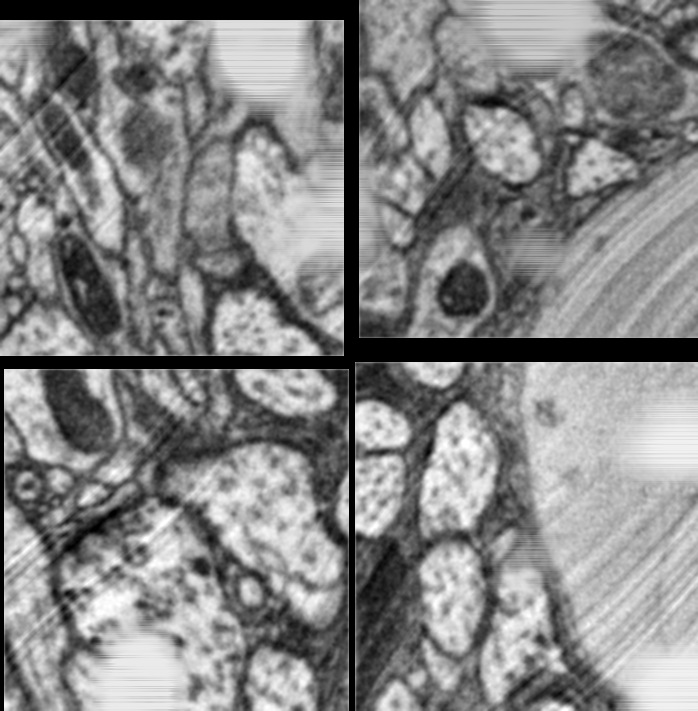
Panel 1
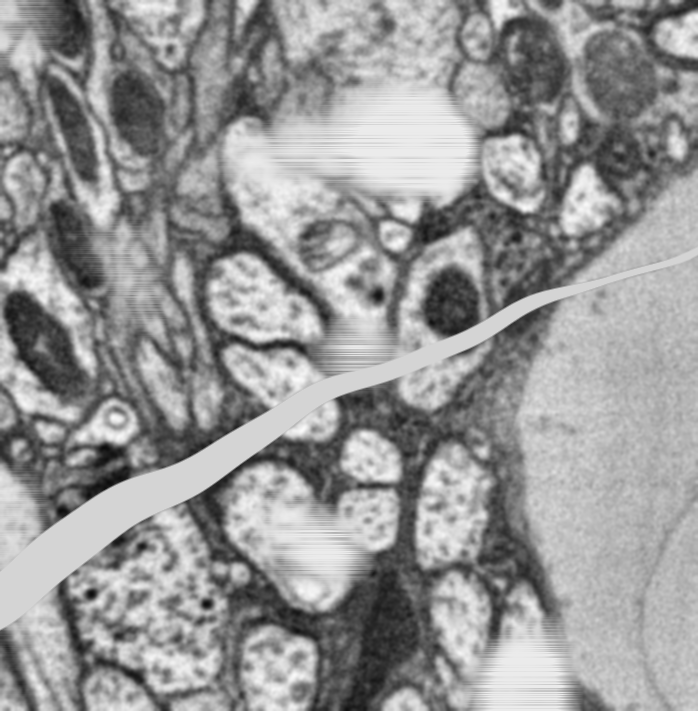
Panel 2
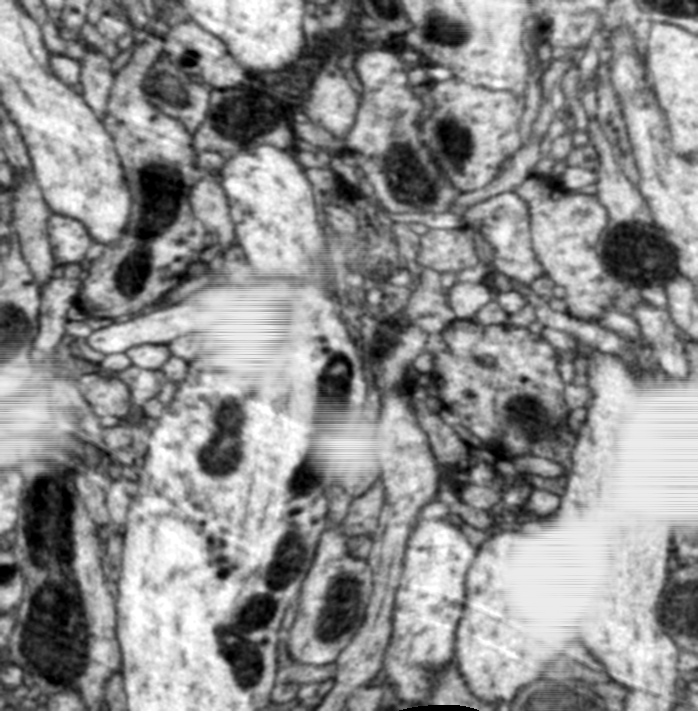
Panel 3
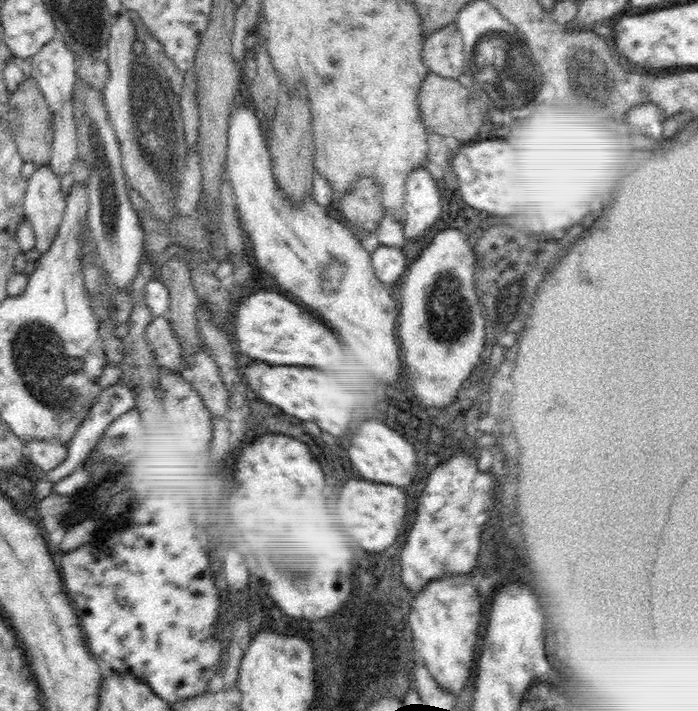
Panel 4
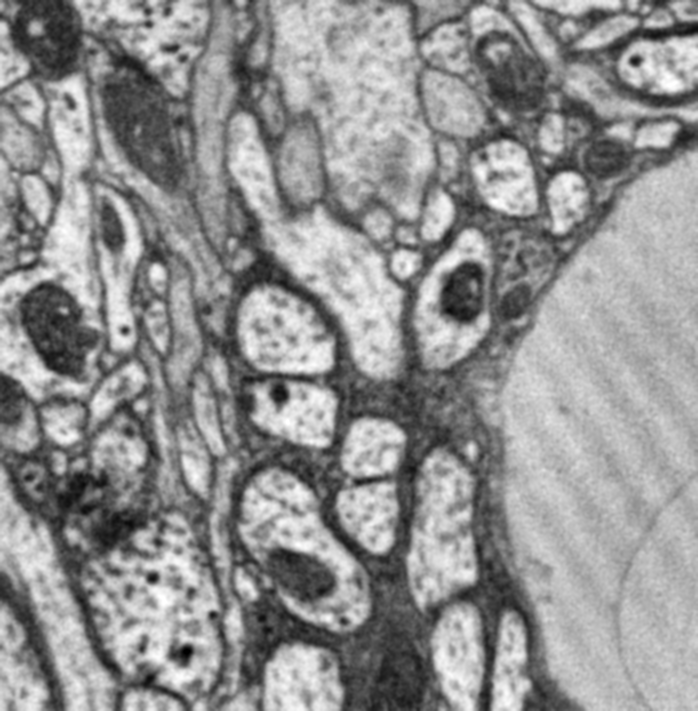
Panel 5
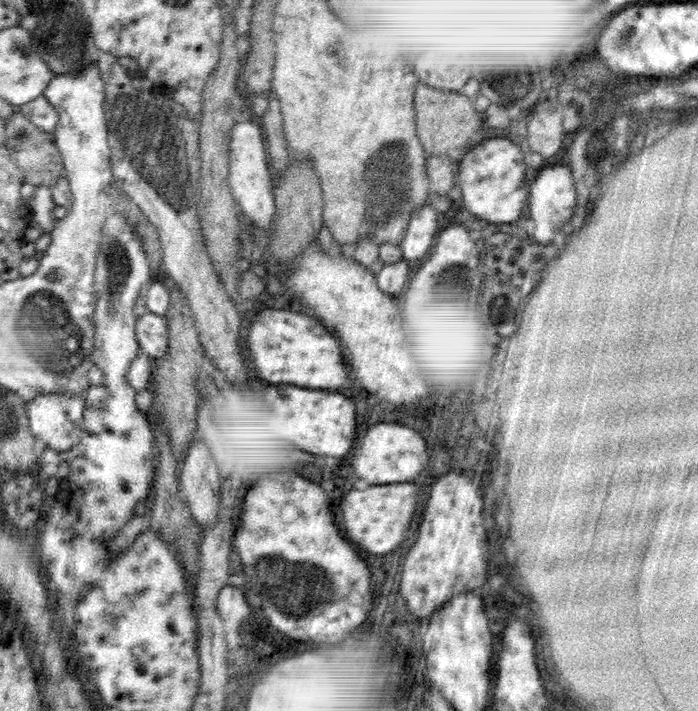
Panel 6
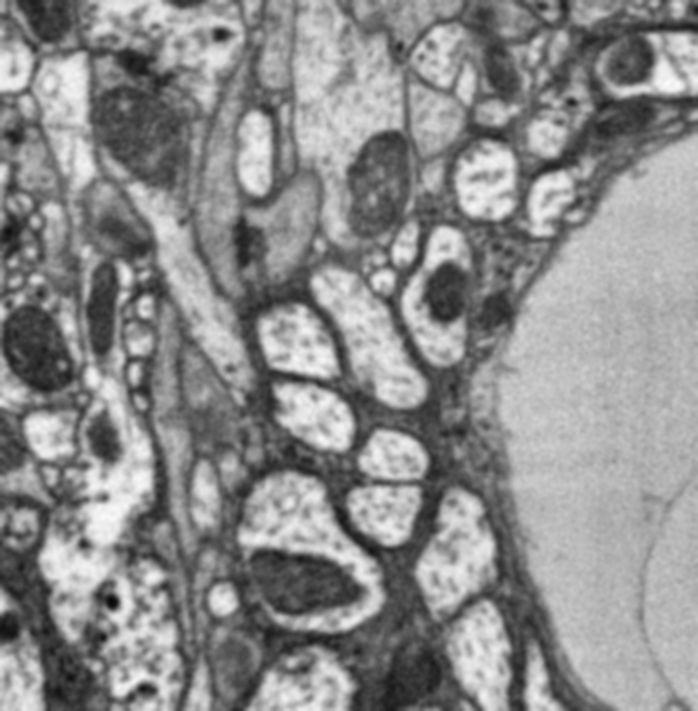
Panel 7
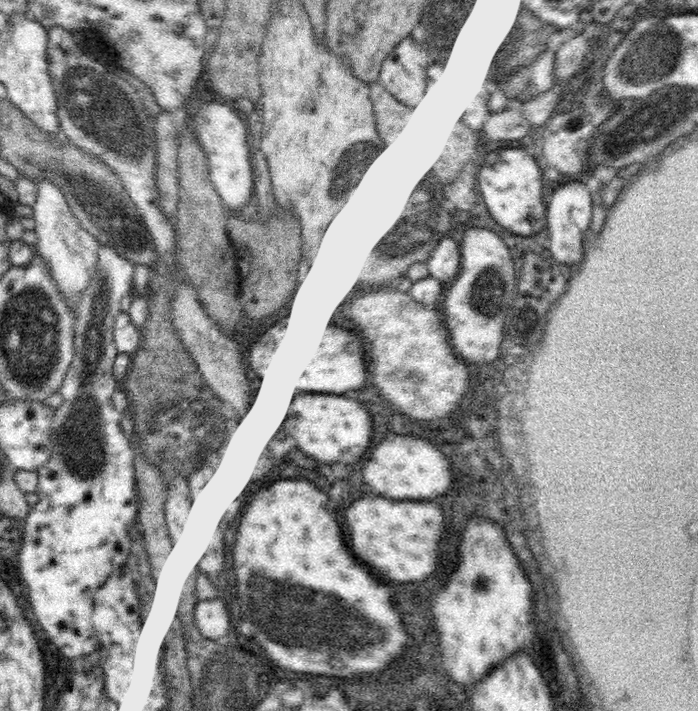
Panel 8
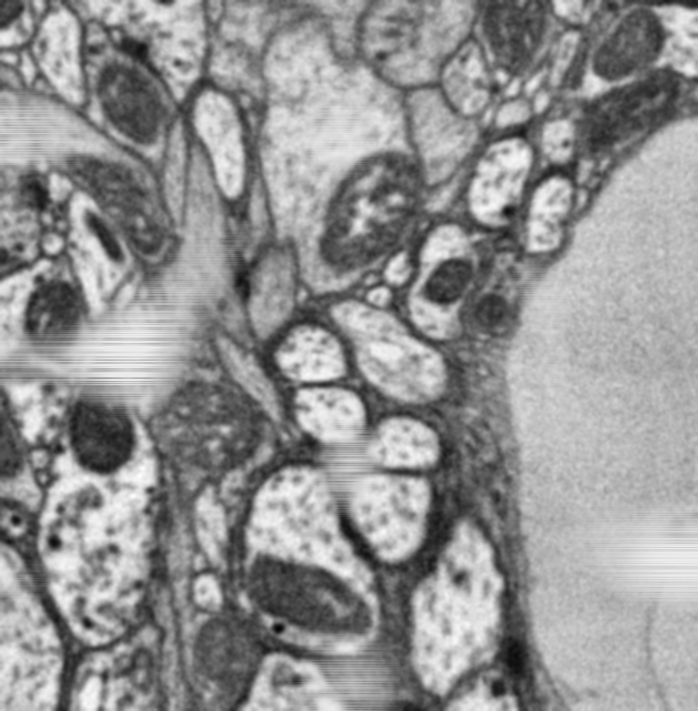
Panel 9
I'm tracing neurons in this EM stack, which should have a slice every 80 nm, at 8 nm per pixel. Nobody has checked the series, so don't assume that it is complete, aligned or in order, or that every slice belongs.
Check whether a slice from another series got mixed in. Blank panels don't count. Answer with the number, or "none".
3

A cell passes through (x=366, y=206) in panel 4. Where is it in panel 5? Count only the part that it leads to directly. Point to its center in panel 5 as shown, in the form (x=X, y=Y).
(x=377, y=223)

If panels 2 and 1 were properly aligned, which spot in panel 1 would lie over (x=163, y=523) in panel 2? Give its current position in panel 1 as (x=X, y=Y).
(x=159, y=525)

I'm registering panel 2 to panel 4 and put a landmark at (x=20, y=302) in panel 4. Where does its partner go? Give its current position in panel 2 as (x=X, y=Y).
(x=0, y=267)

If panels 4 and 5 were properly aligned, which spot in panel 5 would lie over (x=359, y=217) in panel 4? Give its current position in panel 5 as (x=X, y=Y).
(x=373, y=209)

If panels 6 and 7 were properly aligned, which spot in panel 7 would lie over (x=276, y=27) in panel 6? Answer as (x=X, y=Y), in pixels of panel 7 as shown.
(x=295, y=18)

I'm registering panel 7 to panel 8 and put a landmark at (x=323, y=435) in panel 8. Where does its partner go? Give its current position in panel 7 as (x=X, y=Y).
(x=320, y=432)

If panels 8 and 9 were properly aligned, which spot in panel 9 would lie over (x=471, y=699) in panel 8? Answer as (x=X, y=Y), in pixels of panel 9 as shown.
(x=440, y=696)

